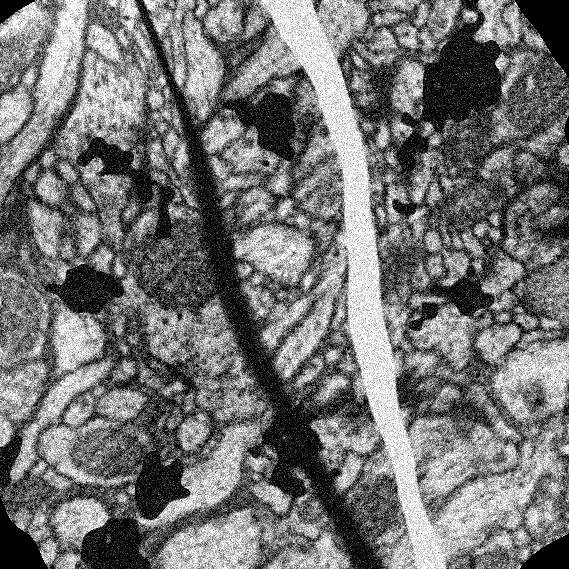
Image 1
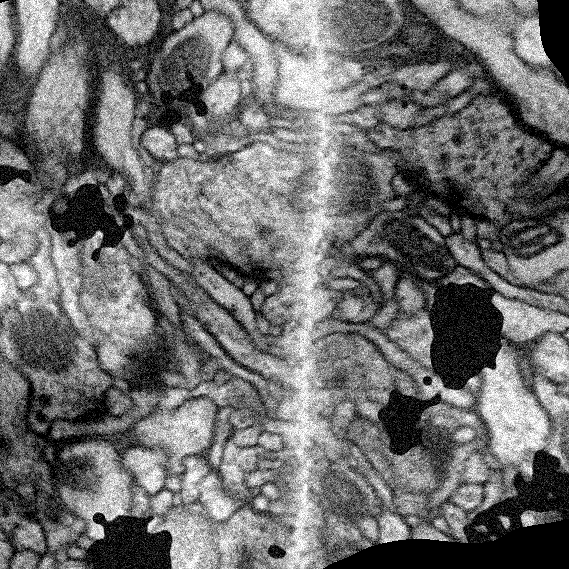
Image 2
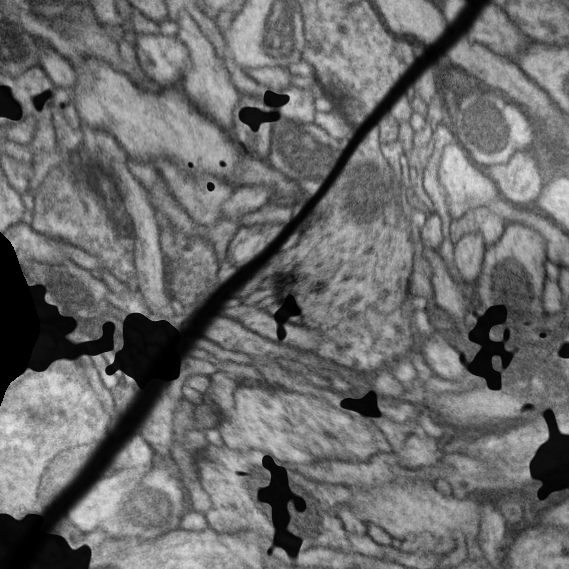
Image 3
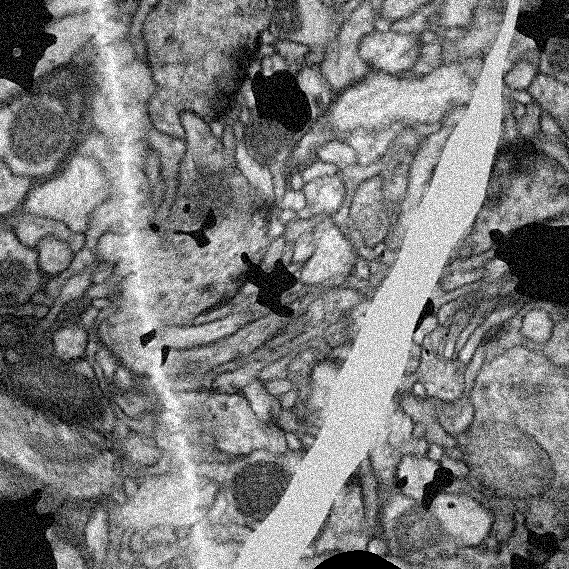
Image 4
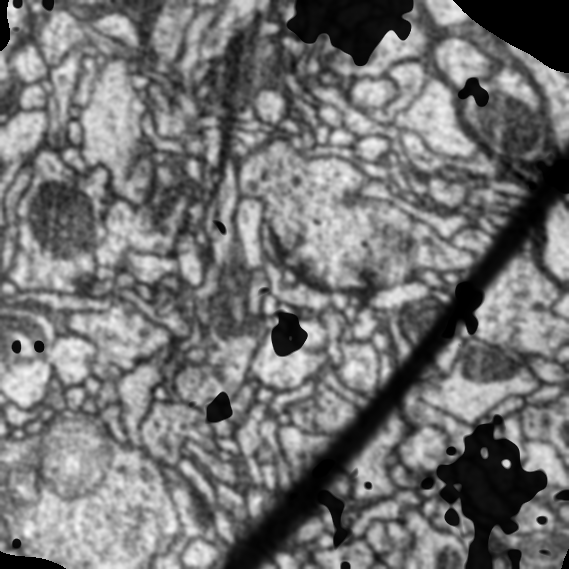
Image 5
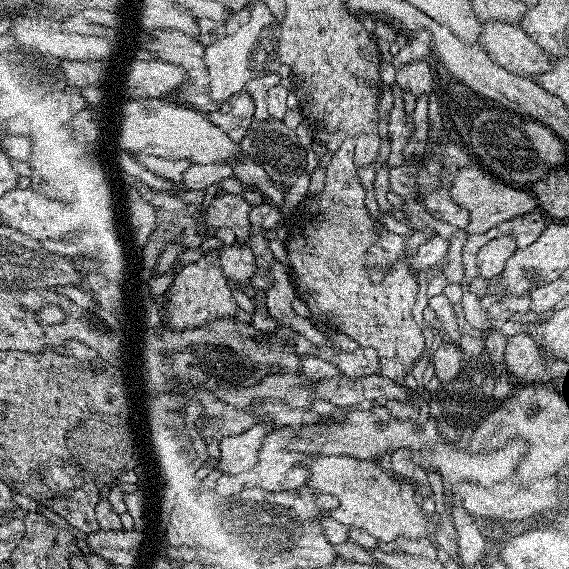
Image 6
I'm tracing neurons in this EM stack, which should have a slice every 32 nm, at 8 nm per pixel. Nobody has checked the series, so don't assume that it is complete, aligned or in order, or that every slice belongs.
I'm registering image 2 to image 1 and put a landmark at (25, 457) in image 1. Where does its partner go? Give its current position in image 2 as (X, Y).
(211, 0)

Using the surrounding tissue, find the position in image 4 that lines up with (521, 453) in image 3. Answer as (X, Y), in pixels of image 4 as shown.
(47, 449)

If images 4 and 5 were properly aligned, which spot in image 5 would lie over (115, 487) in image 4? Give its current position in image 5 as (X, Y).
(148, 67)

